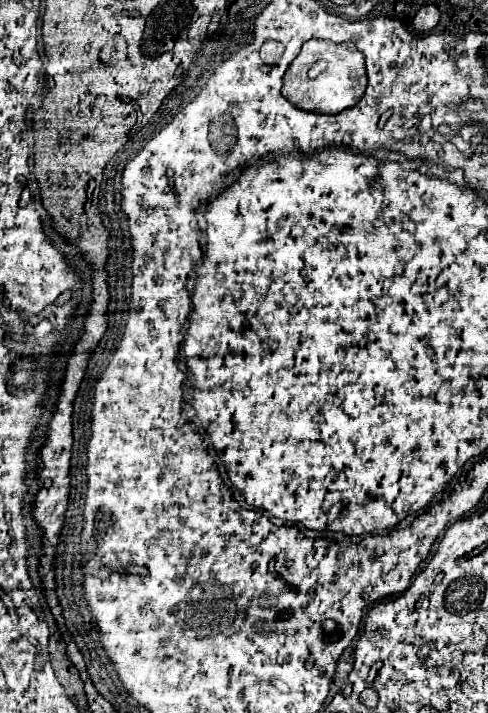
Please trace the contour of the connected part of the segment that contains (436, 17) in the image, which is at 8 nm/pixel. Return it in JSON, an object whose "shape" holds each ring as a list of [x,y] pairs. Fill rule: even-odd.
{"shape":[[[424,5],[418,13],[416,13],[416,19],[414,19],[414,27],[418,31],[432,31],[440,21],[440,11],[434,7],[434,5]]]}

